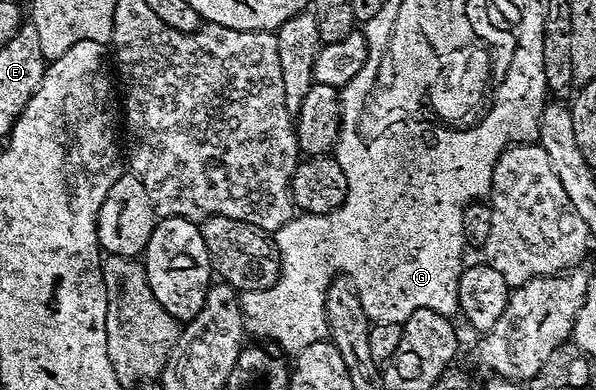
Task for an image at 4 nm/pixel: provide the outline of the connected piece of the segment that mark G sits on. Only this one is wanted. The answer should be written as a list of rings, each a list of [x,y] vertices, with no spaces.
[[[509,60],[507,62],[505,78],[495,86],[496,95],[490,101],[490,103],[496,106],[496,109],[493,109],[489,104],[484,113],[485,117],[477,125],[470,126],[469,129],[458,129],[462,127],[432,127],[432,141],[416,141],[416,137],[412,137],[412,133],[408,133],[408,137],[400,137],[400,141],[378,141],[375,137],[371,139],[362,137],[359,141],[352,141],[352,133],[348,133],[348,129],[340,129],[340,139],[334,156],[336,161],[344,161],[344,165],[348,165],[346,199],[334,211],[319,215],[304,215],[299,218],[301,221],[299,219],[287,221],[281,229],[276,230],[274,240],[276,249],[280,253],[281,274],[279,279],[274,283],[274,287],[254,289],[245,292],[240,298],[240,311],[244,314],[244,319],[251,336],[253,333],[256,337],[269,337],[274,344],[281,345],[281,347],[276,347],[279,347],[281,350],[292,349],[291,351],[299,351],[310,347],[310,343],[325,340],[328,333],[328,310],[326,306],[328,304],[330,286],[333,284],[331,281],[335,279],[336,273],[345,273],[345,278],[349,282],[360,281],[360,289],[355,293],[355,296],[358,298],[360,306],[364,308],[365,318],[371,319],[373,322],[398,321],[402,323],[410,314],[419,309],[433,309],[435,313],[441,313],[442,316],[451,318],[453,316],[452,312],[455,314],[459,310],[459,277],[462,266],[466,261],[463,257],[463,253],[466,252],[466,246],[464,243],[464,232],[462,231],[464,208],[487,198],[491,194],[494,163],[502,156],[508,146],[535,142],[539,135],[540,116],[537,113],[522,113],[521,73],[522,65],[513,65]]]

